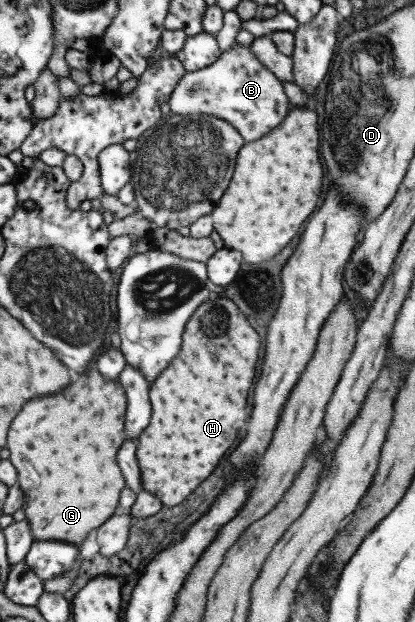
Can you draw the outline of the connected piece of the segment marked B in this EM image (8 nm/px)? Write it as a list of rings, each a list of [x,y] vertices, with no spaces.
[[[234,46],[222,53],[222,57],[213,65],[199,71],[185,74],[171,93],[167,104],[174,115],[215,116],[235,126],[245,141],[257,141],[267,131],[271,131],[289,111],[281,82],[267,69],[267,66],[248,46]]]

